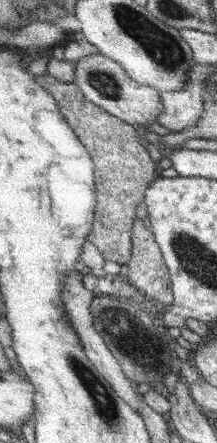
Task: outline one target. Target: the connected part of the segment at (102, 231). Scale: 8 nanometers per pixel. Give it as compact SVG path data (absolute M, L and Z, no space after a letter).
M49 72L37 76L37 80L37 84L41 84L53 94L61 114L65 116L65 120L69 122L95 162L98 207L93 231L87 238L101 249L106 260L127 265L132 257L133 228L137 220L137 208L141 202L145 202L146 190L159 176L157 164L151 160L148 149L137 130L97 104L89 102L76 81L63 84Z

